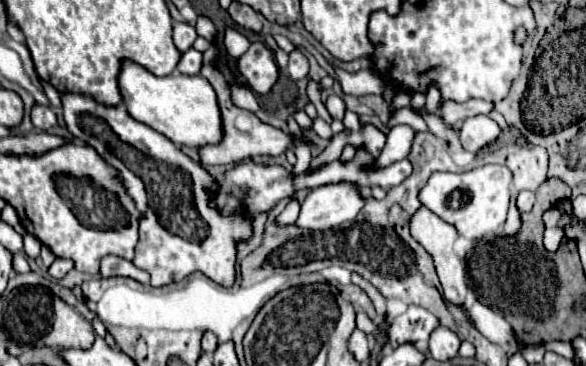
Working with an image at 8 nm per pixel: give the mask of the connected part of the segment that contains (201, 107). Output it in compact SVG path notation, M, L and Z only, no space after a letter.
M125 61L119 85L129 115L149 125L151 129L163 133L173 143L187 147L205 147L219 145L223 141L225 131L221 109L217 103L217 93L201 75L185 77L183 73L173 73L169 77L155 77L145 67Z

